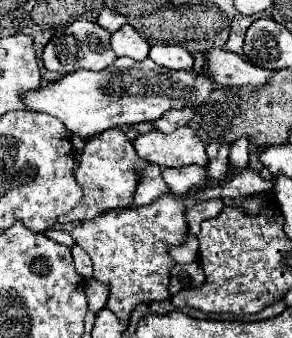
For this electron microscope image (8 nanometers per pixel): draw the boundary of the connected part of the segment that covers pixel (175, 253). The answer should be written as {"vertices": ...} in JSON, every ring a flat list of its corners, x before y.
{"vertices":[[187,234,185,238,185,244,181,246,169,246,169,256,177,262,177,264,187,264,187,262,193,262,197,258,197,248,199,248,199,242,193,234]]}

